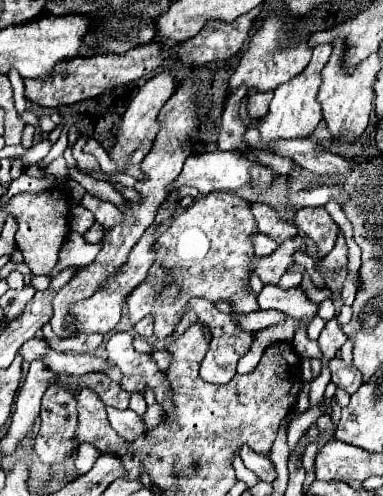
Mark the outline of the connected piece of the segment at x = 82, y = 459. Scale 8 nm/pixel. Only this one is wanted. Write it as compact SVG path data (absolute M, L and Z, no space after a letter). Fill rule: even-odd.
M81 444L77 448L77 458L75 458L77 468L73 468L73 472L71 472L71 476L67 476L67 480L75 480L81 474L87 474L89 468L93 468L97 458L99 458L99 452L91 444Z

